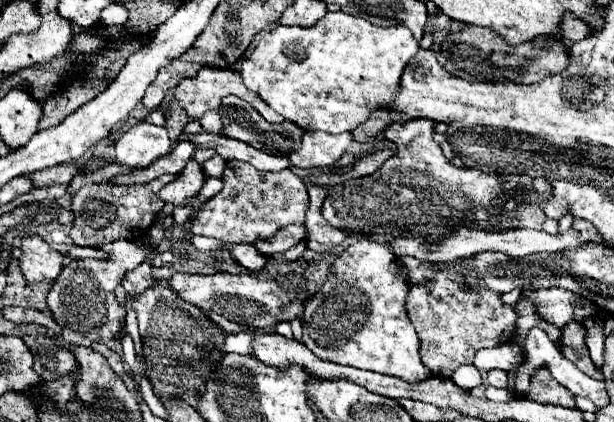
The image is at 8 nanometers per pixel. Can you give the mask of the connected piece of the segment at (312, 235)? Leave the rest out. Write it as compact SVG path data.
M309 185L309 211L307 211L307 247L311 251L333 251L335 247L339 247L345 241L345 233L327 225L327 221L321 217L321 205L323 199L327 197L327 189L325 187L317 187L317 185Z

